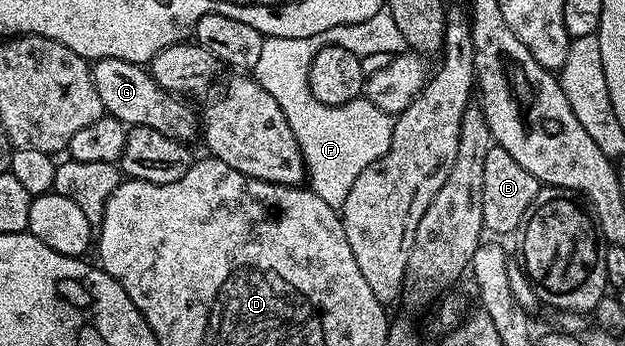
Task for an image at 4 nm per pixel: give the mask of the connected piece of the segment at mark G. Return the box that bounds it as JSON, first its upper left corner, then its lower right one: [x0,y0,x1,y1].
[91,58,197,142]

